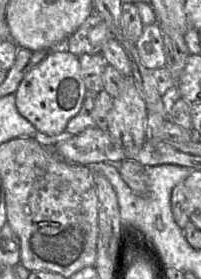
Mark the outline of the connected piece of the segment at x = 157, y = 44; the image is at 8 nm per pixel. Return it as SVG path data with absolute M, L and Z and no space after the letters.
M157 23L147 25L136 43L143 65L150 71L166 65L164 41Z

